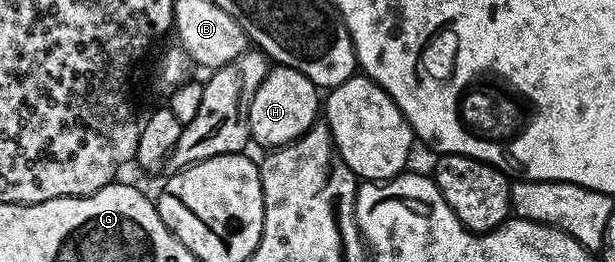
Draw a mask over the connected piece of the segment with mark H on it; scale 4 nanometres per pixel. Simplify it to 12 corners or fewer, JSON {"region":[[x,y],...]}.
{"region":[[271,66],[248,113],[262,149],[288,145],[320,115],[304,73]]}

